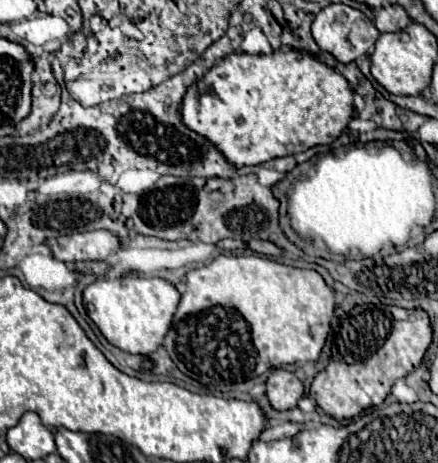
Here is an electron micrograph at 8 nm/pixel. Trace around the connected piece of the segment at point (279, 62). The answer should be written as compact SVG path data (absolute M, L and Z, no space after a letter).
M277 50L273 54L227 54L205 74L201 84L207 86L199 88L197 100L183 96L181 120L189 130L207 138L225 160L233 164L233 168L257 166L273 158L305 152L311 146L331 144L335 140L335 128L339 136L353 118L353 92L347 80L333 68L299 50Z

